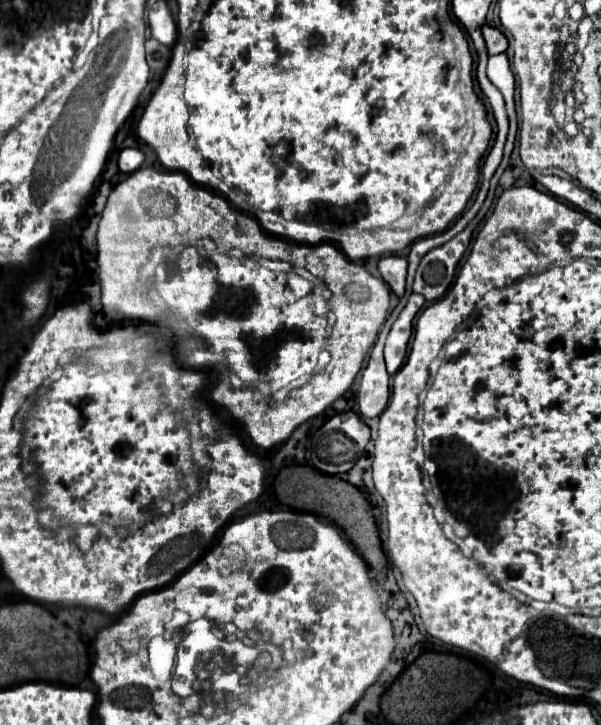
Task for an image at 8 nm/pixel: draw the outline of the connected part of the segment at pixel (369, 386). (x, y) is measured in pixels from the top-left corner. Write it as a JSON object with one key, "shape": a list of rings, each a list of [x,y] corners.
{"shape":[[[395,313],[389,317],[389,321],[385,323],[385,327],[379,333],[379,339],[371,351],[369,363],[363,371],[363,379],[361,379],[361,387],[357,393],[359,399],[359,415],[363,419],[371,419],[383,413],[383,409],[387,407],[389,401],[389,373],[385,369],[385,361],[383,361],[383,345],[387,339],[387,333],[391,329]]]}

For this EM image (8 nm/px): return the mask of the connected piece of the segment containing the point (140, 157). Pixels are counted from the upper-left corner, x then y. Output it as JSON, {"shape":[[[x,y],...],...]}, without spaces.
{"shape":[[[137,147],[123,149],[123,151],[119,153],[119,169],[121,169],[123,173],[133,173],[133,171],[137,171],[137,169],[143,165],[143,161],[145,161],[145,153],[143,153],[141,149],[137,149]]]}

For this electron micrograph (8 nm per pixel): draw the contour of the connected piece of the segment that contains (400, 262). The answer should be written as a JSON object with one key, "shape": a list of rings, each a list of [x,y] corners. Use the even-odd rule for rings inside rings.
{"shape":[[[383,257],[379,261],[379,273],[383,281],[389,285],[389,289],[397,295],[403,297],[405,293],[405,277],[407,277],[407,259],[405,257]]]}

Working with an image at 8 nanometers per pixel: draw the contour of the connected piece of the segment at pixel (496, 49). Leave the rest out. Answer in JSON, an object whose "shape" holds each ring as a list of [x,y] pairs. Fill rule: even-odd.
{"shape":[[[483,25],[483,37],[485,37],[485,43],[487,43],[487,51],[489,55],[497,55],[497,53],[503,53],[507,49],[507,37],[493,25]]]}

